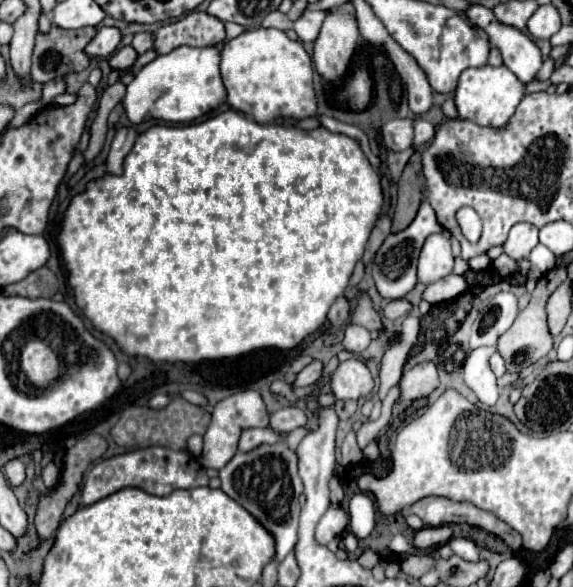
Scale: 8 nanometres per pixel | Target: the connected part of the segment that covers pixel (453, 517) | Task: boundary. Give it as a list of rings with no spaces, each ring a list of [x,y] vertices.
[[[429,496],[405,510],[405,516],[415,514],[419,516],[425,526],[443,526],[443,524],[461,524],[467,522],[471,526],[479,526],[487,532],[497,534],[507,542],[509,548],[519,550],[521,548],[521,534],[507,526],[503,520],[499,520],[495,514],[477,508],[469,502],[453,502],[449,498],[437,498]]]

